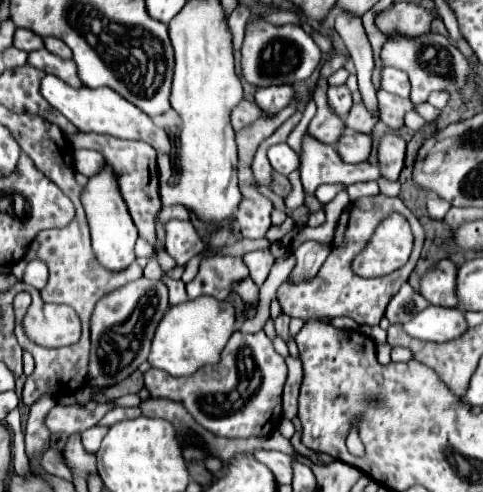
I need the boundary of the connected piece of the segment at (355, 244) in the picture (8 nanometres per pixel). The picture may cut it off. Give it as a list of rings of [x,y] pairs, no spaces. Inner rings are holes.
[[[373,195],[373,197],[363,197],[355,203],[349,203],[337,223],[337,231],[335,231],[335,239],[333,239],[333,249],[329,253],[329,257],[325,259],[323,267],[319,269],[317,277],[307,281],[307,283],[299,283],[299,285],[289,285],[287,281],[279,287],[277,291],[277,299],[283,307],[283,313],[287,313],[291,319],[303,319],[303,321],[323,321],[323,323],[331,323],[333,317],[345,315],[351,317],[353,321],[357,321],[359,325],[379,325],[381,317],[385,315],[385,307],[391,301],[391,297],[399,291],[401,283],[407,281],[407,277],[411,275],[411,271],[417,265],[421,247],[423,247],[423,227],[417,221],[417,217],[405,207],[405,203],[399,197],[385,197],[385,195]],[[387,213],[401,213],[409,223],[411,223],[411,231],[413,231],[413,253],[409,257],[409,261],[388,275],[375,277],[375,279],[363,279],[353,275],[351,271],[351,259],[365,247],[365,241],[371,237],[371,233],[375,231],[375,227],[379,225],[381,217]]]

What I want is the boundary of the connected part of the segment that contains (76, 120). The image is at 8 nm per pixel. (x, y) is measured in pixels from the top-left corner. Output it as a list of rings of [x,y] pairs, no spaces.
[[[45,75],[41,81],[41,95],[47,99],[49,105],[53,105],[61,115],[65,115],[79,131],[89,131],[89,133],[107,133],[115,135],[119,139],[141,139],[147,141],[151,147],[161,149],[165,153],[171,153],[171,141],[167,133],[157,127],[147,113],[143,113],[139,107],[123,99],[119,93],[115,93],[109,87],[99,87],[99,89],[73,89],[67,83],[63,83],[55,75]]]

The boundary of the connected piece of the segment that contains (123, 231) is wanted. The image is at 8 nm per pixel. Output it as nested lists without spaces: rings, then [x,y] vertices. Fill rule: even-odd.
[[[107,165],[101,169],[101,173],[97,173],[95,177],[89,179],[87,187],[83,189],[81,203],[87,213],[87,221],[89,221],[89,229],[91,229],[91,245],[93,245],[93,253],[95,253],[99,265],[105,267],[107,271],[119,273],[119,271],[127,269],[131,263],[135,263],[137,227],[133,225],[127,205],[117,189],[115,175],[109,171]]]

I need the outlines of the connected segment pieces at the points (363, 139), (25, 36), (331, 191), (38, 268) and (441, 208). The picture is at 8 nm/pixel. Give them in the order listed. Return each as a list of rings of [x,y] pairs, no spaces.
[[[363,133],[341,135],[335,149],[337,149],[341,161],[345,161],[345,163],[361,163],[371,153],[371,137],[363,135]]]
[[[17,29],[15,31],[15,41],[13,45],[17,49],[23,49],[23,51],[35,51],[35,49],[43,49],[43,39],[39,35],[35,35],[33,31],[27,31],[27,29]]]
[[[319,185],[317,191],[315,191],[315,197],[319,199],[319,203],[327,205],[343,187],[345,187],[345,185]]]
[[[31,259],[27,269],[25,269],[25,275],[23,275],[23,281],[37,287],[39,291],[47,285],[47,277],[49,277],[49,271],[47,271],[47,265],[41,261],[41,259]]]
[[[429,197],[427,199],[427,215],[431,221],[441,221],[445,217],[445,213],[449,211],[451,203],[449,201],[443,201],[439,197]]]

